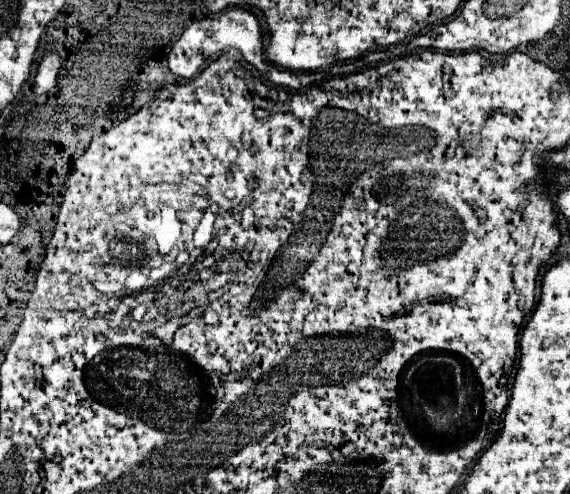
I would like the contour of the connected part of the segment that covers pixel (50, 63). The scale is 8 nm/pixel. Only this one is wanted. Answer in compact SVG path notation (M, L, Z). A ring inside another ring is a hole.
M54 52L46 54L38 64L32 92L36 96L40 96L40 94L46 94L46 92L54 90L56 84L58 84L58 74L60 74L60 56L54 54Z

